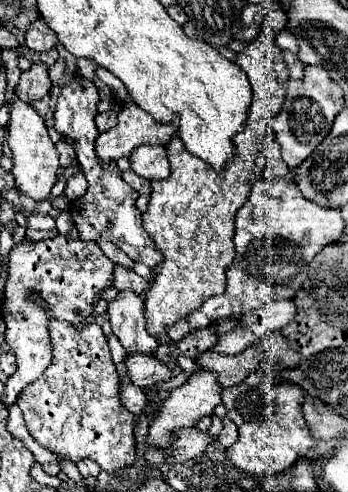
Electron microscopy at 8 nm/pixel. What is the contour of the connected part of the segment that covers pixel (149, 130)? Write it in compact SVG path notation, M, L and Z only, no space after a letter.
M135 103L119 111L117 127L103 131L95 141L95 151L103 165L109 161L129 157L139 145L167 145L169 137L177 131L173 123L159 123Z

